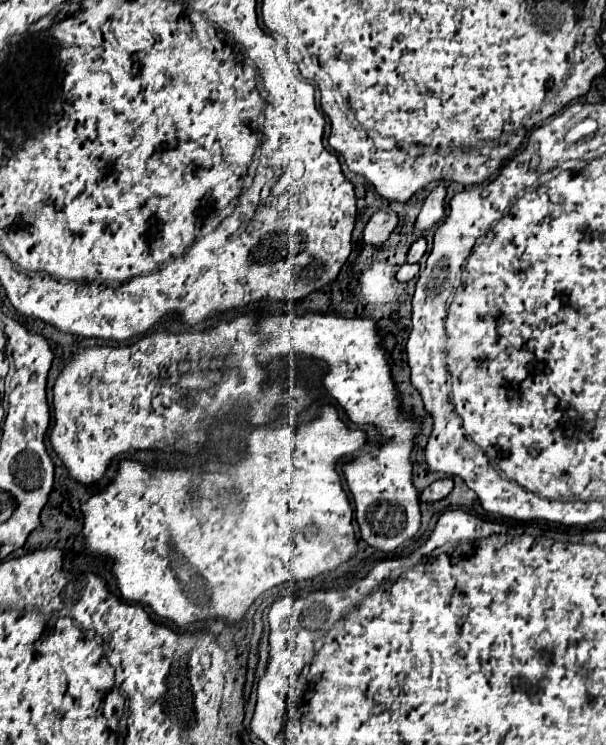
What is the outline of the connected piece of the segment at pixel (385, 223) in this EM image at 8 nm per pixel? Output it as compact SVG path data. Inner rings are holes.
M390 210L376 212L364 228L364 242L372 246L382 246L390 238L396 224L398 224L398 216L394 212Z

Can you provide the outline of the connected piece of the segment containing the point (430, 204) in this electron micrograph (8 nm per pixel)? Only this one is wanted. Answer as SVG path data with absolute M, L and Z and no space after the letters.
M438 186L430 192L430 196L426 198L426 202L424 202L424 206L422 206L422 210L416 218L416 228L418 230L430 230L432 226L442 222L442 218L446 216L444 198L446 198L444 186Z

